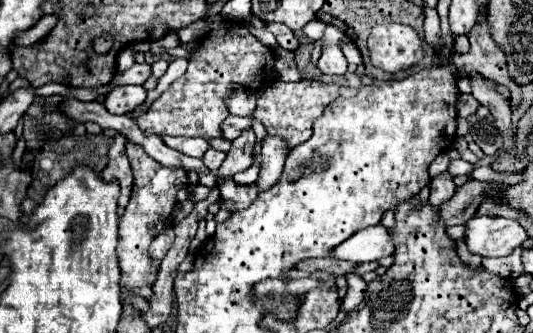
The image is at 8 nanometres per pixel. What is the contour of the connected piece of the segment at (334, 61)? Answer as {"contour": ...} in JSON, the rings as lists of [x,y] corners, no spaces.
{"contour":[[[328,26],[324,30],[324,36],[318,40],[322,54],[318,60],[318,70],[322,74],[344,74],[346,72],[346,58],[338,46],[340,38],[344,34],[334,26]]]}

